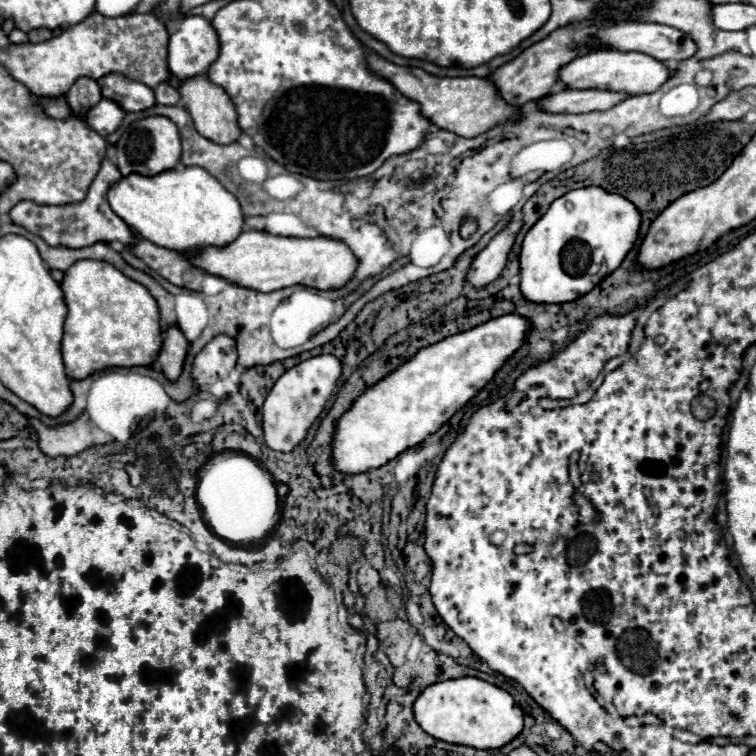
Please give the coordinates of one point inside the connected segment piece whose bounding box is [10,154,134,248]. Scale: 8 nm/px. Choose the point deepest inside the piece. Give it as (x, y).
(75, 225)

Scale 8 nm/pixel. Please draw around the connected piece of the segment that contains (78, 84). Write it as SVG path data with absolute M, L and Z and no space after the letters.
M86 76L78 78L78 80L72 84L72 88L68 90L66 98L68 98L68 104L72 106L72 110L74 110L76 114L80 114L80 116L82 116L88 108L92 108L94 104L98 104L98 100L102 100L98 82L96 82L96 80L90 80L90 78L86 78Z

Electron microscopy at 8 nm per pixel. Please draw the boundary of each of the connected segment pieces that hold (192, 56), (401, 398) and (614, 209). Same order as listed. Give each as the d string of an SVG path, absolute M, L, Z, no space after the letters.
M186 16L168 44L168 66L180 80L204 74L218 58L218 34L202 16Z
M518 314L492 318L422 348L414 360L406 360L386 380L380 380L374 388L366 388L338 418L332 448L334 468L346 474L360 474L380 468L406 448L420 444L490 382L498 368L524 344L528 328L530 322Z
M586 186L578 190L570 190L552 202L548 212L528 230L522 242L520 252L520 290L530 302L546 302L546 304L562 304L572 302L584 294L588 294L600 280L612 274L626 254L632 250L638 230L642 224L642 216L638 216L638 208L630 204L624 196L604 192L598 186Z

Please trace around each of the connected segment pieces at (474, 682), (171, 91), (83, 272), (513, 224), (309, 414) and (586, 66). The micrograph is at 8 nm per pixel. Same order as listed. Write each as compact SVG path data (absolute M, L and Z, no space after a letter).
M454 678L426 686L414 702L414 716L420 728L444 742L472 748L502 748L514 740L524 726L524 716L514 698L480 678Z
M162 82L154 88L154 94L156 94L156 102L158 104L168 104L168 106L176 106L180 104L180 94L176 88L172 88L168 82Z
M78 260L66 272L64 280L60 282L64 292L64 302L68 306L66 324L64 324L64 338L62 338L62 360L66 368L66 376L74 380L82 380L98 370L104 368L130 368L130 366L150 366L154 356L162 346L162 332L160 332L160 316L158 304L150 296L150 292L124 276L118 268L108 262L100 260Z
M512 218L492 240L490 244L474 258L468 278L466 282L472 284L474 288L484 288L488 286L492 280L496 280L500 276L500 272L506 266L508 254L512 250L514 238L520 232L524 220L522 218Z
M330 354L314 356L286 370L276 380L262 406L262 430L266 446L278 452L292 452L304 440L308 428L324 410L324 404L332 396L340 374L342 374L342 364L336 356Z
M590 50L584 56L574 58L570 64L564 64L558 72L558 82L566 88L596 88L596 90L610 90L610 92L624 92L624 94L648 94L658 90L672 70L664 64L654 60L652 56L640 52L620 52L620 50Z

